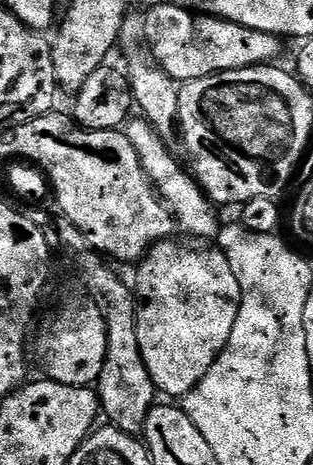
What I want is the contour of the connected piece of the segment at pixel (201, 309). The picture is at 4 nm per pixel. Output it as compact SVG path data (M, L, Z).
M168 239L158 241L152 245L147 252L146 257L138 262L139 274L133 280L133 292L137 302L137 343L141 343L141 355L145 367L149 371L149 375L153 379L156 390L160 394L168 393L168 398L182 399L186 397L189 391L193 391L193 387L197 387L197 383L201 383L201 379L205 379L205 375L209 371L209 367L213 367L213 363L223 354L229 343L229 335L233 335L233 323L237 323L237 315L239 314L239 304L243 298L241 287L237 283L237 275L235 269L229 267L229 259L224 255L223 250L218 247L212 247L207 243L191 243L195 245L186 245L183 241L175 241L176 239Z

